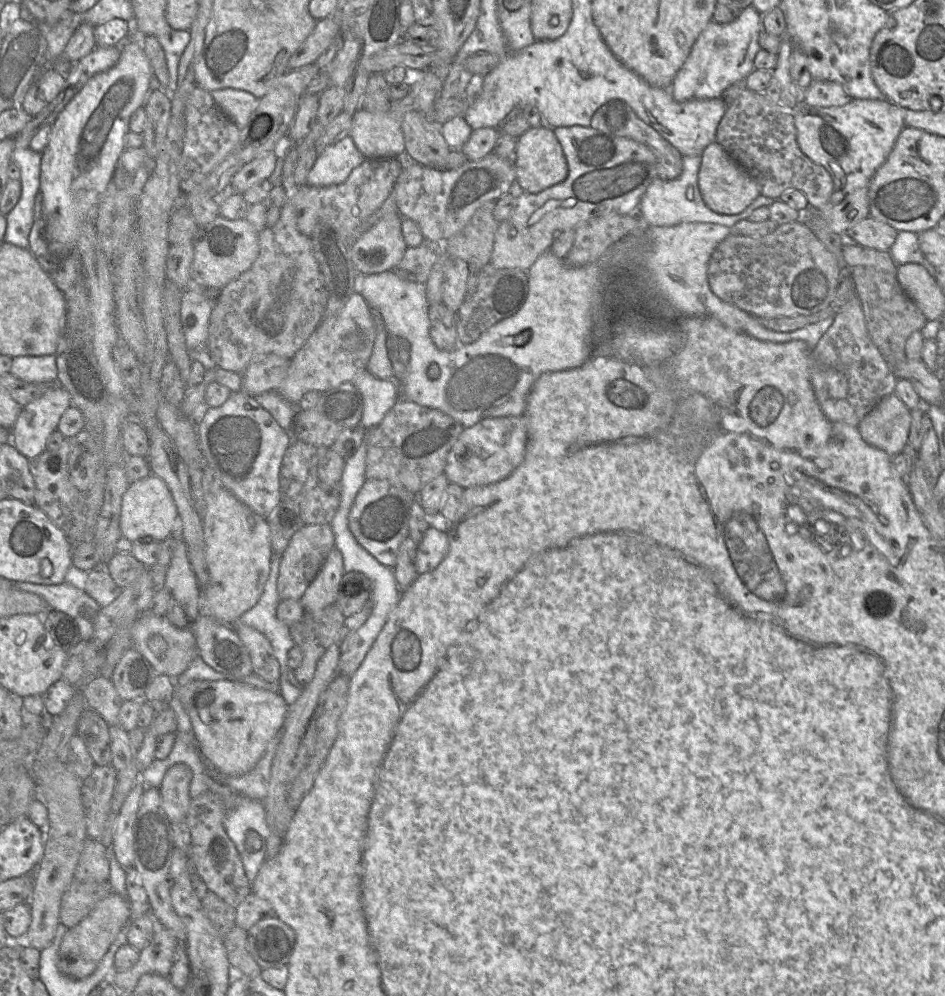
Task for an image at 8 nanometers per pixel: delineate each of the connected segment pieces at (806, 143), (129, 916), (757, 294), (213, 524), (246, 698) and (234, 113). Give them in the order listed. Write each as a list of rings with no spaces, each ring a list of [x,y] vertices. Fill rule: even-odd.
[[[851,99],[846,105],[838,107],[799,104],[800,106],[793,112],[797,143],[809,159],[827,170],[834,185],[829,202],[815,214],[820,215],[833,232],[843,234],[850,227],[870,216],[869,184],[875,172],[886,161],[901,131],[906,126],[904,109],[887,99]]]
[[[108,894],[93,911],[75,927],[68,929],[61,942],[57,965],[62,974],[72,979],[90,976],[98,967],[121,929],[133,919],[133,910],[126,896]]]
[[[795,221],[762,237],[731,233],[714,250],[707,275],[719,299],[761,319],[809,315],[825,309],[842,280],[842,268],[810,228]]]
[[[227,489],[207,496],[202,517],[209,582],[201,592],[202,614],[235,624],[259,601],[271,571],[272,545],[268,522]]]
[[[195,680],[180,688],[176,685],[176,695],[190,716],[200,753],[222,776],[240,776],[252,770],[280,733],[288,711],[288,704],[280,692],[231,680]]]
[[[224,88],[211,93],[218,107],[241,130],[258,106],[259,99],[244,90]]]

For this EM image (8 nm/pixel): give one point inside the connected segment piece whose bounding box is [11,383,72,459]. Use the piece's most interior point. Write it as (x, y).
(37, 420)

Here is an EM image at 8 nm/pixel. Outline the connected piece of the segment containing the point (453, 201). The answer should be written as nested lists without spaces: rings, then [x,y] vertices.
[[[493,152],[478,161],[467,161],[453,170],[424,167],[404,161],[393,192],[398,213],[414,221],[426,241],[445,243],[459,233],[475,212],[485,203],[494,201],[515,187],[516,171],[513,159],[501,158]]]

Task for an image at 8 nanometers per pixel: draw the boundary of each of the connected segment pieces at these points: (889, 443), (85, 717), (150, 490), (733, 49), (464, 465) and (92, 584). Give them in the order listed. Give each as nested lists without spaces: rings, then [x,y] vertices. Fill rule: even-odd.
[[[893,392],[883,398],[857,427],[866,443],[894,457],[902,453],[908,443],[910,426],[911,411]]]
[[[89,707],[78,719],[76,734],[82,738],[95,765],[105,766],[112,763],[109,728],[102,716]]]
[[[154,474],[131,483],[127,488],[121,505],[120,530],[122,537],[130,542],[137,542],[145,536],[161,543],[173,535],[177,507],[172,495],[162,479]]]
[[[751,5],[742,10],[740,16],[731,23],[719,24],[712,20],[675,76],[670,88],[673,98],[678,102],[721,98],[728,87],[744,82],[755,69],[754,59],[761,49],[759,34],[762,30],[762,15]]]
[[[525,416],[486,418],[464,428],[448,454],[443,473],[462,488],[483,486],[509,477],[523,462],[528,445]]]
[[[104,567],[85,573],[82,583],[84,591],[101,607],[110,605],[124,590],[113,581]]]

